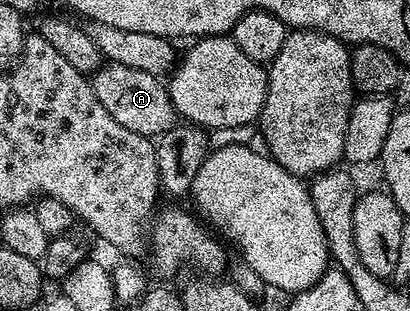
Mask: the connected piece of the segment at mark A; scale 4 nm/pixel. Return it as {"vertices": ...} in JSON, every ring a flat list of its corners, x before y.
{"vertices":[[107,63,94,72,91,87,97,93,97,101,109,109,113,121,121,121,121,125,125,125,125,129,133,129,133,133,158,137,176,126,177,116,171,104,171,94,167,91,167,83,158,75]]}

